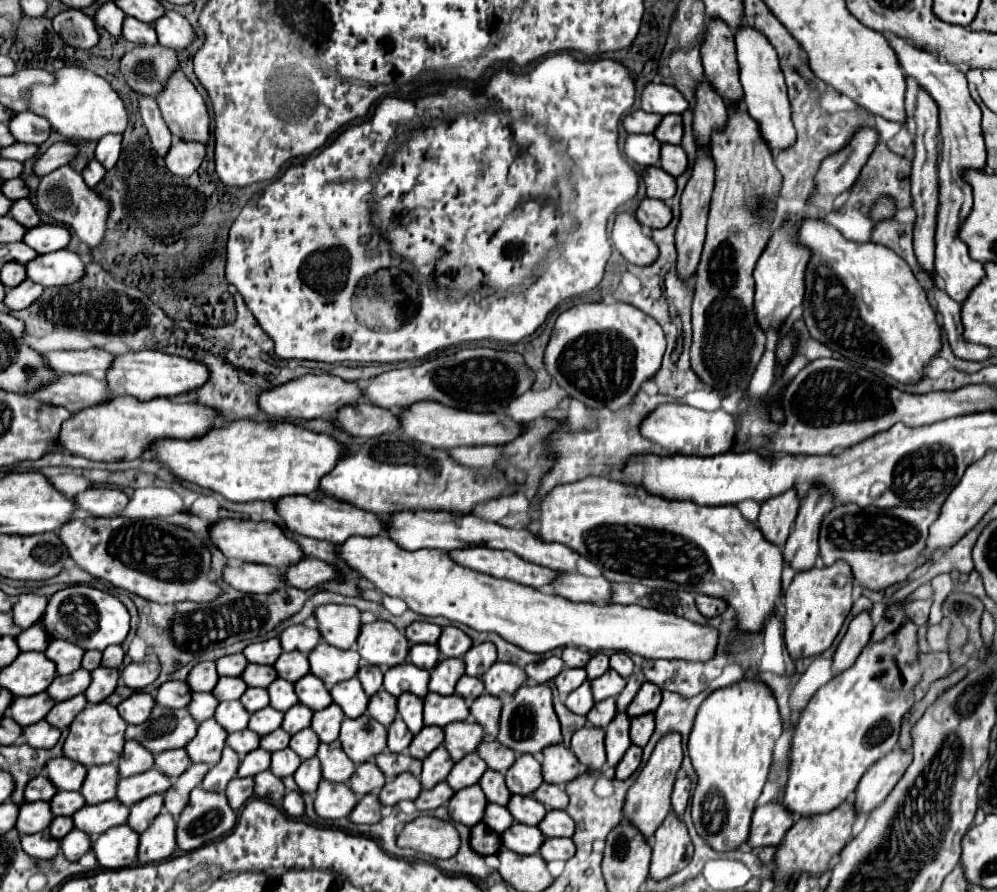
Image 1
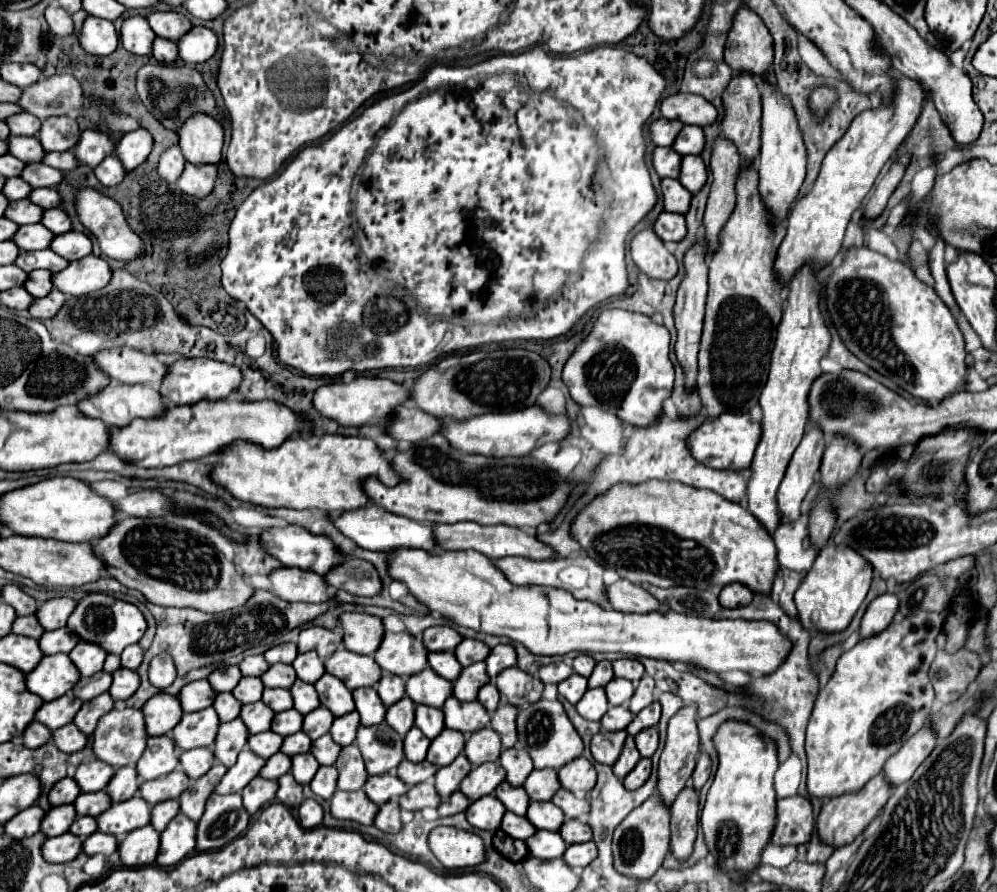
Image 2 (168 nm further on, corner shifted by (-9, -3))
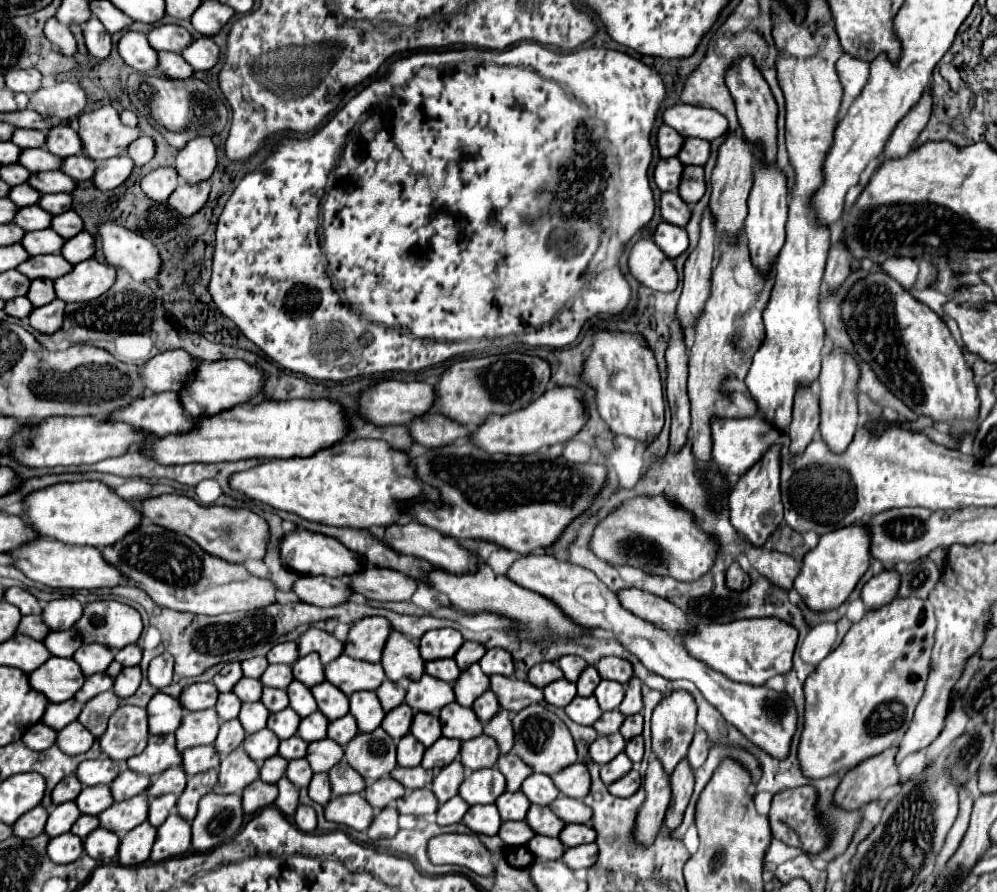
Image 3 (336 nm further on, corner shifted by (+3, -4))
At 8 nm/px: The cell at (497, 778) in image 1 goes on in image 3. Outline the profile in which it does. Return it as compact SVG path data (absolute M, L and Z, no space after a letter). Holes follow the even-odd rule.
M506 791L496 799L496 807L500 811L502 821L522 821L530 807L530 801L524 797L522 791L516 793Z

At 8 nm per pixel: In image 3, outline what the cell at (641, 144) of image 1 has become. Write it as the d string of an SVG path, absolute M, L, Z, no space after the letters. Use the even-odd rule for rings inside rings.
M676 157L660 159L654 167L654 183L660 191L676 191L680 185L682 163Z

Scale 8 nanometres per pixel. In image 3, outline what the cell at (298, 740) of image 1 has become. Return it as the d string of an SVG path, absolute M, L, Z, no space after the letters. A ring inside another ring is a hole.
M332 739L312 741L308 745L308 753L306 753L306 759L314 773L330 771L342 757L344 757L344 749L338 743L334 743Z

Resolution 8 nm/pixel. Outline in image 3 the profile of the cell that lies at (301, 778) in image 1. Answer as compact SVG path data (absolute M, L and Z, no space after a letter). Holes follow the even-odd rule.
M314 773L310 785L308 785L308 795L312 801L320 803L320 805L326 805L332 797L332 791L330 791L330 781L328 781L328 775L326 773Z

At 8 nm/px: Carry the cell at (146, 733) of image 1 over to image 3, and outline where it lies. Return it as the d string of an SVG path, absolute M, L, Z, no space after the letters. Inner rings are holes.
M204 709L204 711L194 711L194 713L188 711L174 733L178 751L184 751L196 745L212 745L218 735L220 725L222 721L214 709Z

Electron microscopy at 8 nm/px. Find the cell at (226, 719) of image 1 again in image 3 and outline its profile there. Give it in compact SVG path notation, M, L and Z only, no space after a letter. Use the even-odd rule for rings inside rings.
M242 703L238 721L242 723L246 735L256 733L260 729L266 727L266 719L268 719L268 709L262 703Z

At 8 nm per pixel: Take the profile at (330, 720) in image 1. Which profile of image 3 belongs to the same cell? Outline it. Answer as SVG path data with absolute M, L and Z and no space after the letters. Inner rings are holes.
M344 715L336 721L330 721L328 725L328 737L334 739L338 745L346 745L354 735L358 733L358 727L356 727L356 721L352 719L352 715Z

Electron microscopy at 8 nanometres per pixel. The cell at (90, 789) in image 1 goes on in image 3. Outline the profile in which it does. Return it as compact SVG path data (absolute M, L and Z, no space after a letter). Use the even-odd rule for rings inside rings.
M126 769L126 771L120 771L118 777L112 781L110 791L112 791L114 801L124 801L138 793L144 793L148 785L150 785L150 779L146 775L136 775L134 771Z

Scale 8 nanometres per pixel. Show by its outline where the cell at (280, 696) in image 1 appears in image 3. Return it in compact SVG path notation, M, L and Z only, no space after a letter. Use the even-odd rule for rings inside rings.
M292 681L286 691L288 691L288 697L290 697L290 707L300 717L308 717L310 713L314 713L318 709L312 691L306 685L302 685L300 681Z

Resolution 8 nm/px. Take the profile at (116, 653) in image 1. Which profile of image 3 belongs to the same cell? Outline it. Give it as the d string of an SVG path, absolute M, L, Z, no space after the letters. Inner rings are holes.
M126 645L124 649L118 649L118 651L116 651L114 659L116 659L118 663L122 663L124 667L128 667L128 665L138 665L140 659L142 659L142 651L140 651L138 645Z

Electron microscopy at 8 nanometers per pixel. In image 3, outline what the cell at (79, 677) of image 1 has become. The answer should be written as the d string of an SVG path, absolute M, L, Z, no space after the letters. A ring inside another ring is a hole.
M106 673L90 675L90 677L86 677L84 685L82 685L80 691L74 695L74 699L80 701L80 703L86 703L88 699L96 697L98 693L104 693L104 691L112 689L112 683L114 683L114 679L112 679L110 675L106 675Z

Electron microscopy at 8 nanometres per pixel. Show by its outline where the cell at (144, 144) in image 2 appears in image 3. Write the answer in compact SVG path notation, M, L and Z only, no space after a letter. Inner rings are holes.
M142 135L142 137L138 137L136 141L132 141L128 145L126 153L134 161L134 165L140 167L140 165L144 165L144 163L148 163L152 159L152 155L154 155L154 141L150 137Z

